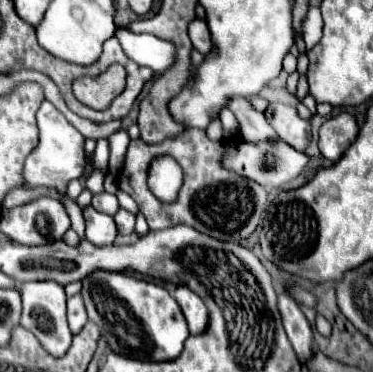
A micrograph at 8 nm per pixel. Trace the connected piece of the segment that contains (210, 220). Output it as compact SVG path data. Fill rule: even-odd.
M199 129L183 131L183 135L175 135L175 139L165 139L159 145L149 145L141 139L135 139L129 143L125 165L117 175L117 185L137 201L139 211L145 215L151 231L169 229L175 225L189 225L215 239L223 241L245 239L257 229L259 221L265 215L267 191L259 183L225 169L221 165L221 155L223 145L219 141L211 141L205 135L205 131ZM165 153L173 155L185 171L185 183L179 191L177 201L171 205L157 201L155 195L147 189L147 167L153 157Z

